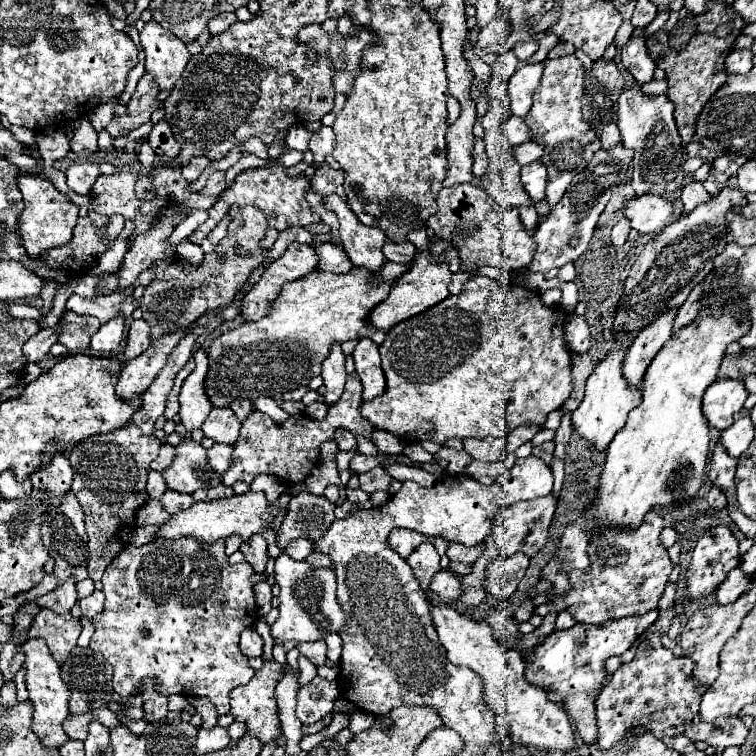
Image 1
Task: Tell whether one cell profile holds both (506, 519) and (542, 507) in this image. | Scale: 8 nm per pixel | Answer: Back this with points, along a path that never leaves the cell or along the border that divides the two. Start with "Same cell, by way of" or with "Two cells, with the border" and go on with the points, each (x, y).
Same cell, by way of (524, 515)

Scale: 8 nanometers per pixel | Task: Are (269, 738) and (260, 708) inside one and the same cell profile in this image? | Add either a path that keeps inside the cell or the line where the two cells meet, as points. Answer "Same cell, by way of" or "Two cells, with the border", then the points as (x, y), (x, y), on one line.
Same cell, by way of (267, 728)

